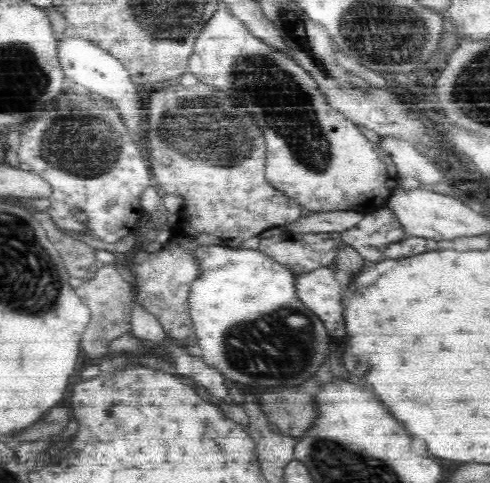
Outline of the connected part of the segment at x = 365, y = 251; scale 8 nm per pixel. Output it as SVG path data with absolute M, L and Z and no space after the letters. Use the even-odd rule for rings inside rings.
M390 207L366 214L360 223L339 232L341 241L355 247L363 258L372 260L384 257L383 248L386 243L406 236L401 222Z

